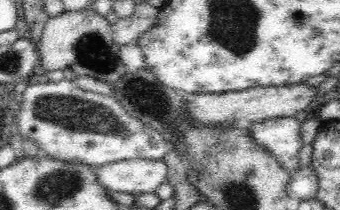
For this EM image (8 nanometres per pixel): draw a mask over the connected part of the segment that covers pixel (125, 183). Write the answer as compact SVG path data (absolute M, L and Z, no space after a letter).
M133 159L95 168L97 183L113 192L139 194L153 192L167 176L162 160Z

